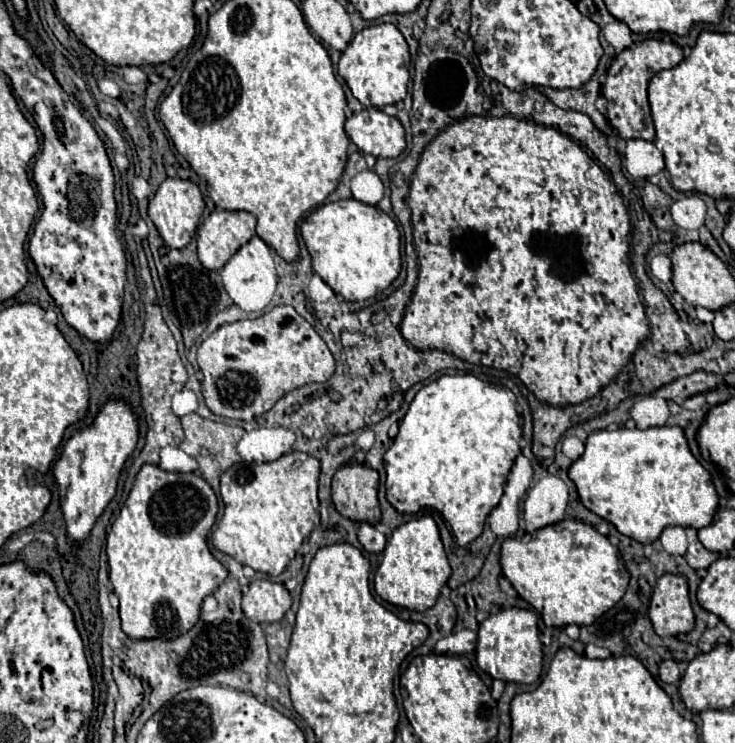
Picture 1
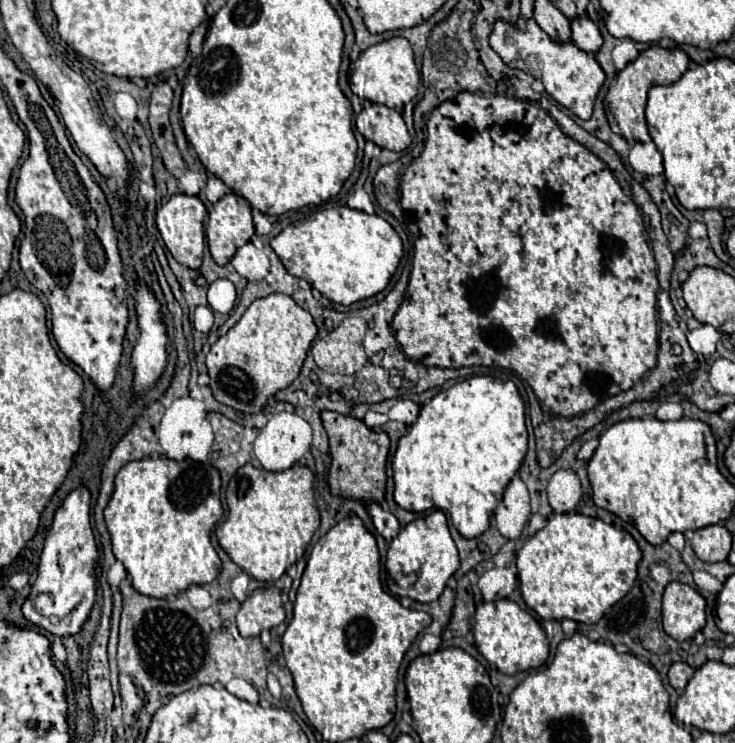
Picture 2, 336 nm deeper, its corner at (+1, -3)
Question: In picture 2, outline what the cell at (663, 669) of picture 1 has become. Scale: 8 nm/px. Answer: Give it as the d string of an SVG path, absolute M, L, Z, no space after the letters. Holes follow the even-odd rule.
M674 662L670 666L670 672L668 672L670 686L676 690L684 690L684 686L692 678L692 674L694 674L694 668L690 668L686 662Z

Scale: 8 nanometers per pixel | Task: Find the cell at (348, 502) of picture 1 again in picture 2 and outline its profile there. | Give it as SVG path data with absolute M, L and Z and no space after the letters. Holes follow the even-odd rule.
M322 410L320 412L324 430L328 432L330 438L330 474L328 474L328 484L332 494L344 496L344 498L362 498L366 502L382 502L384 492L386 492L386 458L390 450L390 438L386 432L374 432L368 428L362 420L354 416L346 416L340 412L330 412ZM352 466L362 466L362 476L350 478L350 468Z

